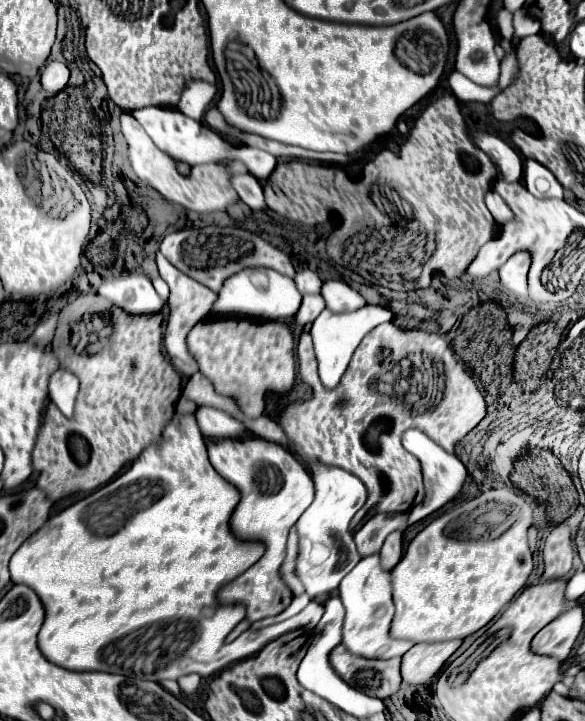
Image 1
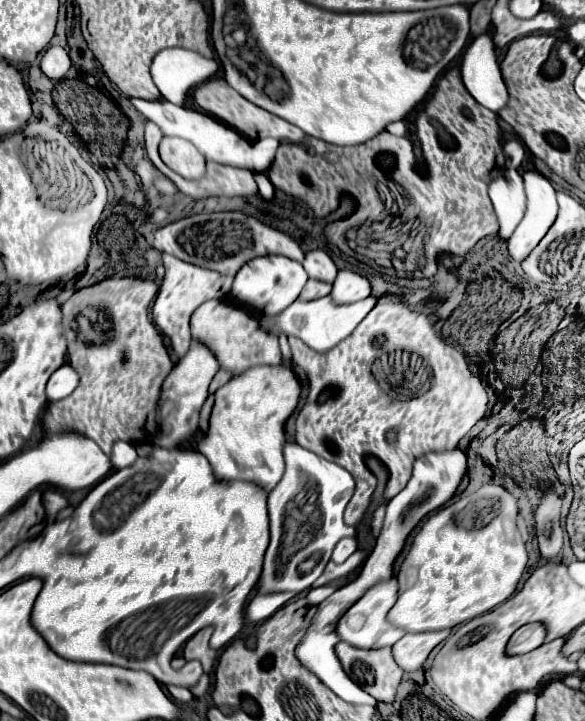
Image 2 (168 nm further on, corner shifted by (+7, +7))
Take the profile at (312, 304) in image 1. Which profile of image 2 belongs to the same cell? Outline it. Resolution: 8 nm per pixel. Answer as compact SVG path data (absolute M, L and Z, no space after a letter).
M307 280L305 288L299 294L299 300L315 300L315 298L323 298L331 292L331 284L321 282L321 280Z

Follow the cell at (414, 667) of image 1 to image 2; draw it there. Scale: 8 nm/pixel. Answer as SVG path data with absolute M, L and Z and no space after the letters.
M437 630L437 632L417 632L417 634L405 634L395 646L393 656L395 662L405 672L415 672L421 668L421 664L427 660L429 652L441 644L451 630Z

